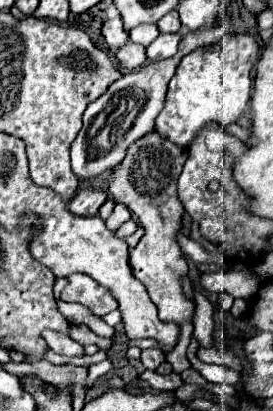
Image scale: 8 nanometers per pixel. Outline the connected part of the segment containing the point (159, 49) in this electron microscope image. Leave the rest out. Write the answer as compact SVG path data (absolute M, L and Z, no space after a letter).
M160 34L148 48L146 56L148 60L164 60L176 54L178 42L182 40L182 34Z

